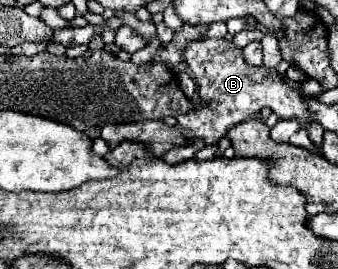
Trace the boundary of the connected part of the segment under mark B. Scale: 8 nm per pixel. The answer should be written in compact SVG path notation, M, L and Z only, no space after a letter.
M227 39L193 41L183 51L183 57L197 81L201 103L187 115L179 115L177 121L181 127L193 129L195 137L203 137L207 145L217 143L221 137L227 135L231 127L251 119L263 107L269 107L273 113L279 115L279 119L297 119L301 125L307 127L315 123L315 119L309 115L307 103L301 99L301 95L297 95L295 89L291 89L285 83L285 79L275 69L253 67L245 63L241 49L237 49L231 41Z

